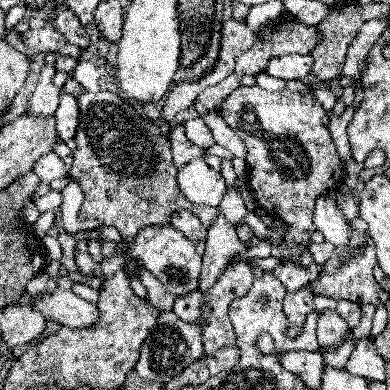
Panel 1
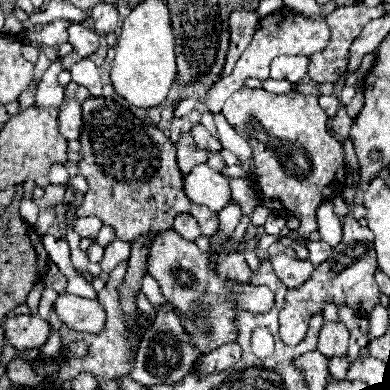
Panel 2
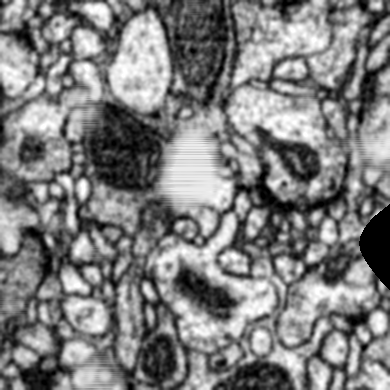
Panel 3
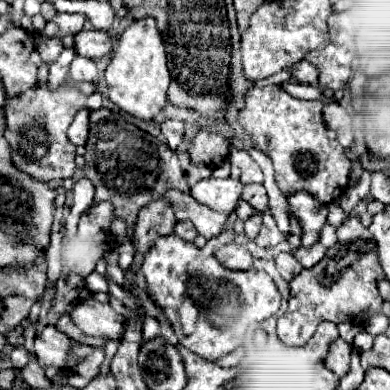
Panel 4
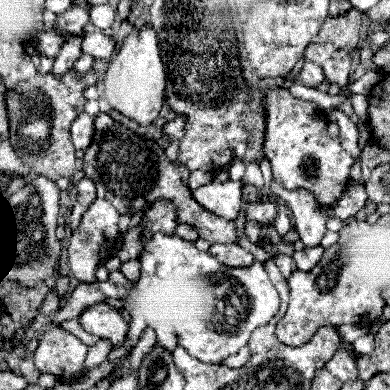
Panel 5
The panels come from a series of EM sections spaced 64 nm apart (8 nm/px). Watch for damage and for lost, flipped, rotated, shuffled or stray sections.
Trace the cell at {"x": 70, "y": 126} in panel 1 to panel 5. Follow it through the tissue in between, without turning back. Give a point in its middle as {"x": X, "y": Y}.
{"x": 82, "y": 128}

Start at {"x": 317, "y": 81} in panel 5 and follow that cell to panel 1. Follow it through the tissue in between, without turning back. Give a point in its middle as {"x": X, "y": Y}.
{"x": 288, "y": 67}

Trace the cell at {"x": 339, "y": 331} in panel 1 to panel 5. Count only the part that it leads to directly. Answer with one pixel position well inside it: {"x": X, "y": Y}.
{"x": 343, "y": 365}

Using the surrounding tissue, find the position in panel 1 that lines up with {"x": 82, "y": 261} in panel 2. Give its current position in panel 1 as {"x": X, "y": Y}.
{"x": 82, "y": 261}

